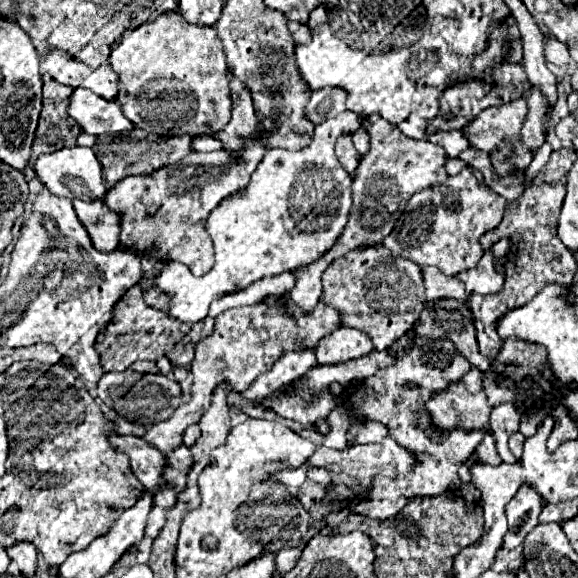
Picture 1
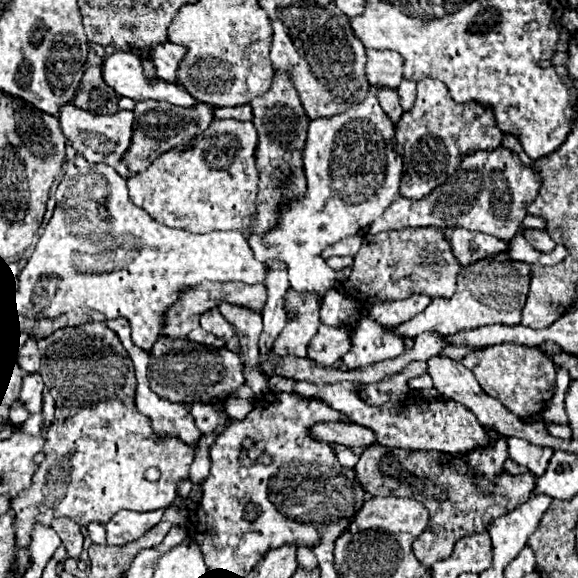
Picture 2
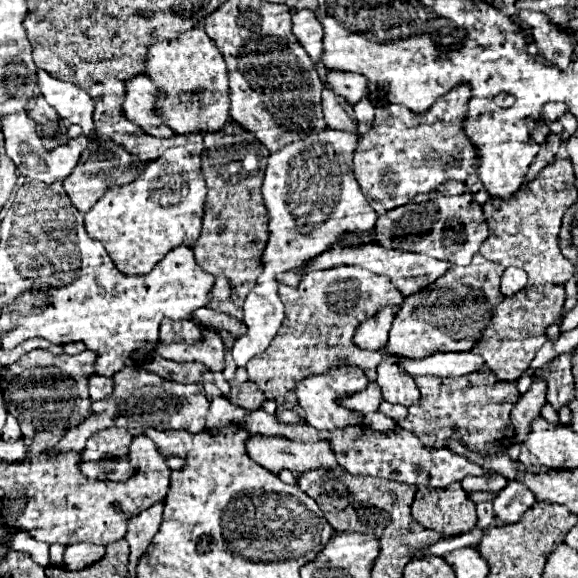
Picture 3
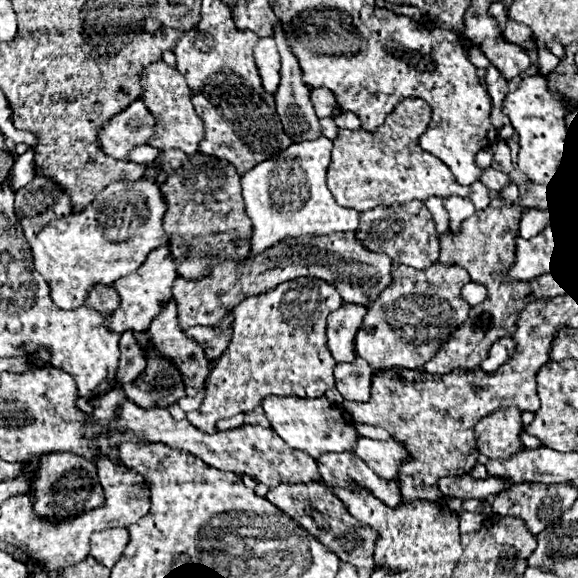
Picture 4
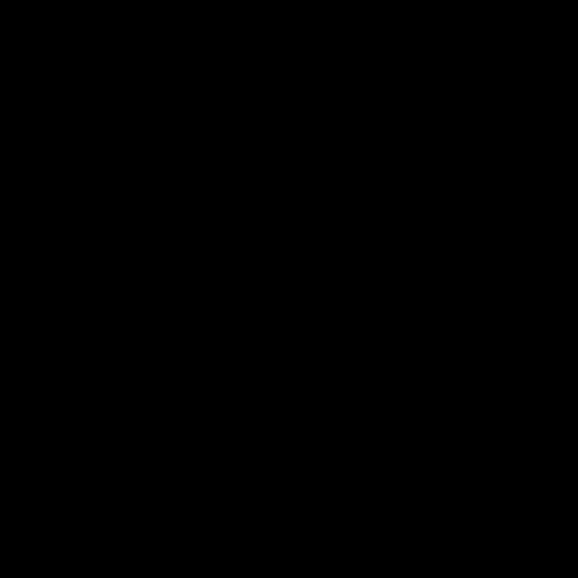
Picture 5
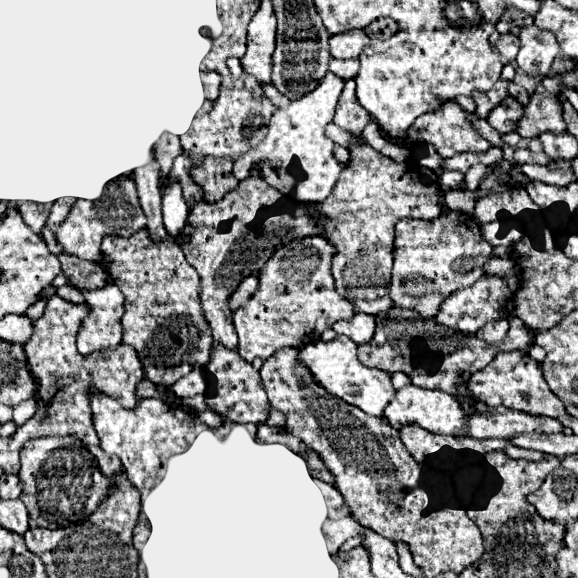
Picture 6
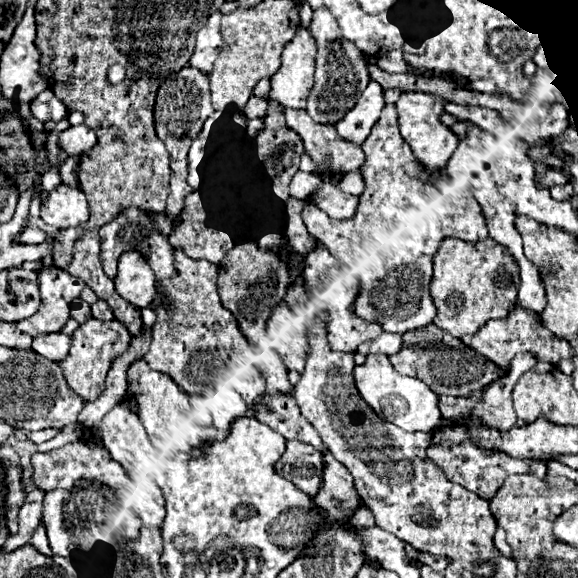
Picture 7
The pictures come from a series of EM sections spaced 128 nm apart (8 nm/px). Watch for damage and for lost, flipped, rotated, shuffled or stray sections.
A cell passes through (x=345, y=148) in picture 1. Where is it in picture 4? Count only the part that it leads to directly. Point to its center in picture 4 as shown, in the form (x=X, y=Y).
(x=294, y=101)

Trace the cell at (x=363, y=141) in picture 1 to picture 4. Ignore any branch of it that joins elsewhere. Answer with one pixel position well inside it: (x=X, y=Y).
(x=329, y=127)

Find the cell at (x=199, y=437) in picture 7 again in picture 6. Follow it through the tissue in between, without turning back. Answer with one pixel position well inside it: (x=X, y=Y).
(x=209, y=417)

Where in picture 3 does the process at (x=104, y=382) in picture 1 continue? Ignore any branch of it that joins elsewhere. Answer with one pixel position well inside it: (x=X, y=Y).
(x=142, y=400)

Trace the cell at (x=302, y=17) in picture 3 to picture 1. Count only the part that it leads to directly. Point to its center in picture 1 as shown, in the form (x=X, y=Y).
(x=302, y=33)

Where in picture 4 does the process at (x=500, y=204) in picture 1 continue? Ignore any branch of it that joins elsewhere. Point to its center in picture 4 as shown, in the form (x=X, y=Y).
(x=399, y=229)

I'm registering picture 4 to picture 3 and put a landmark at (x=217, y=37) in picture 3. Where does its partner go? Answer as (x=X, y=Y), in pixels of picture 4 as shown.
(x=179, y=59)

